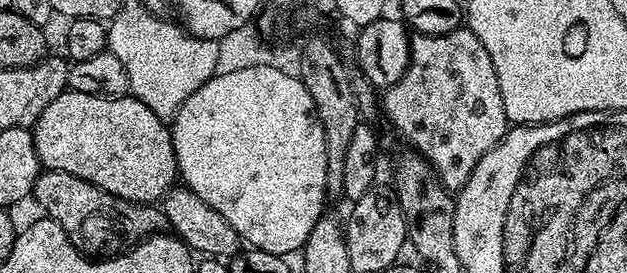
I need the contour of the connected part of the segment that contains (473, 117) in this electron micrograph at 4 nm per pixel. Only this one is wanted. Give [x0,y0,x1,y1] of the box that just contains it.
[379,25,509,193]

